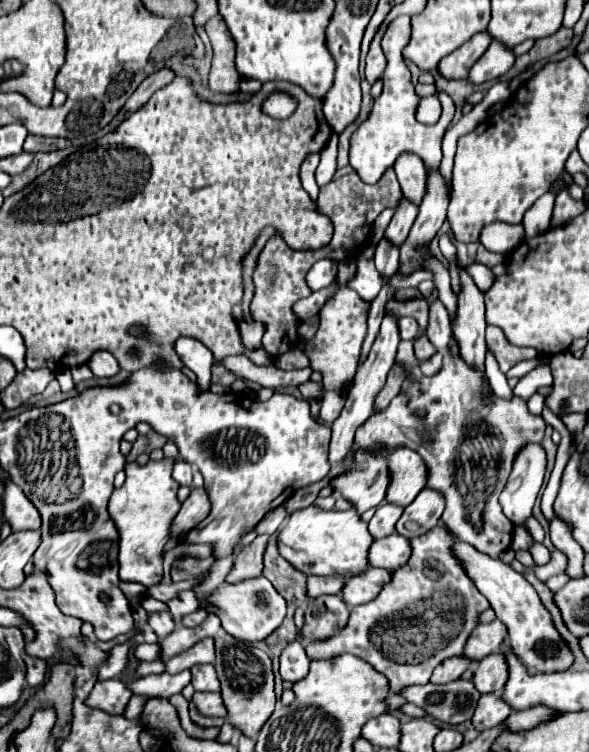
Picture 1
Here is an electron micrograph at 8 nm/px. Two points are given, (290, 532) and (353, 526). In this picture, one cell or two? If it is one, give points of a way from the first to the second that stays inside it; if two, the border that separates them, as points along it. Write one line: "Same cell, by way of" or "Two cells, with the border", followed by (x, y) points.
Same cell, by way of (322, 527)

